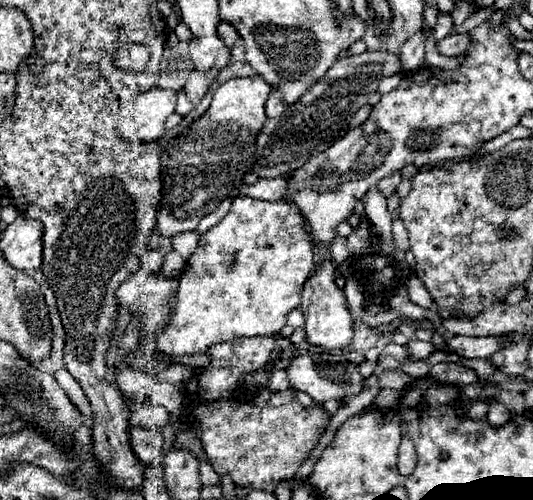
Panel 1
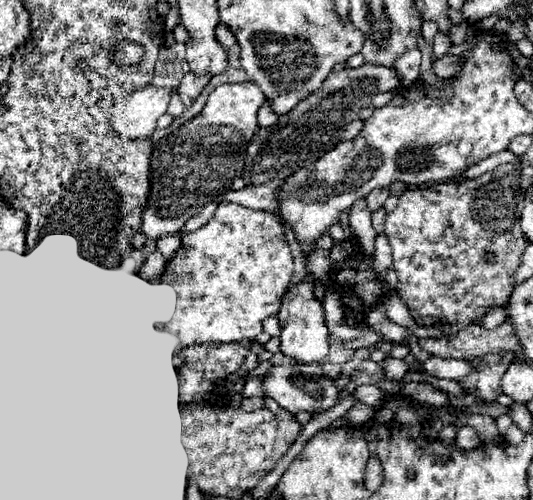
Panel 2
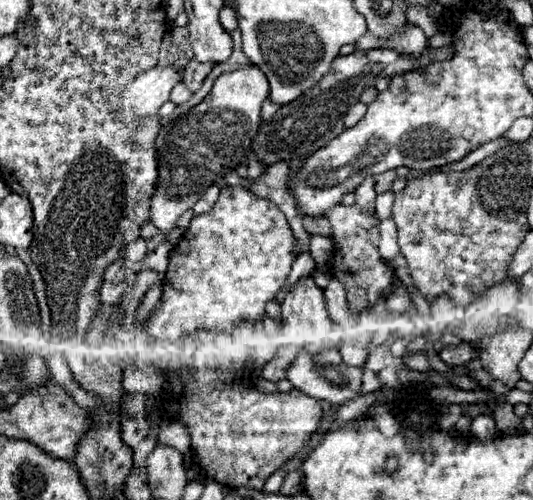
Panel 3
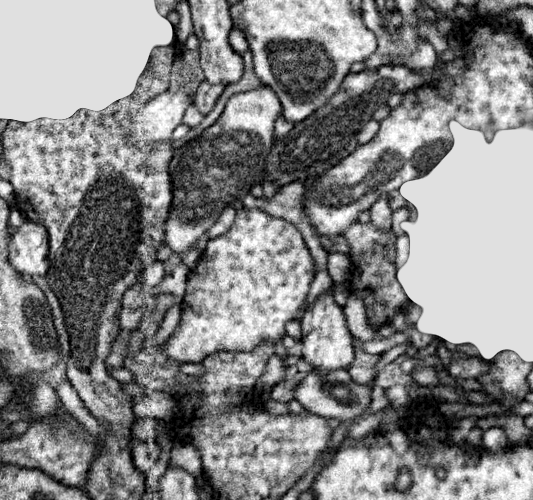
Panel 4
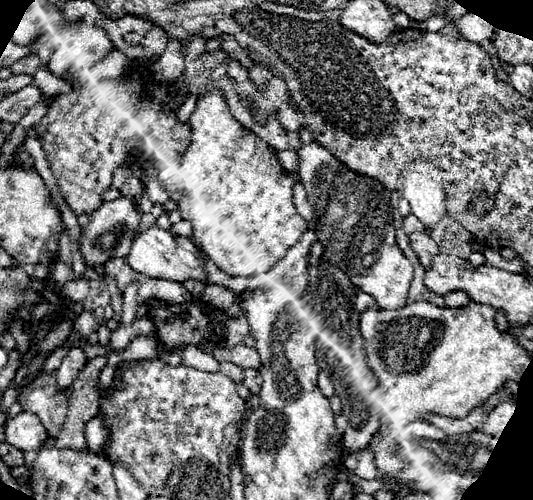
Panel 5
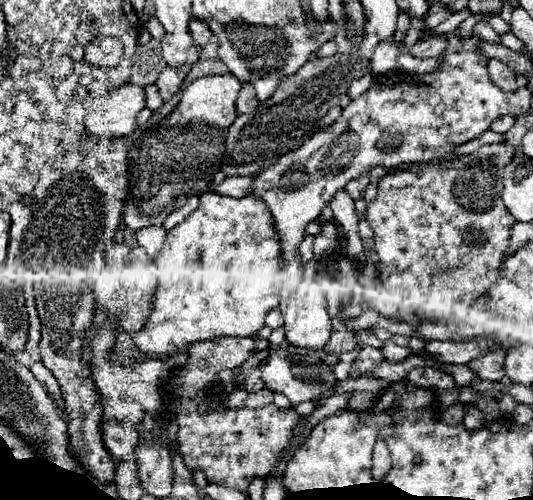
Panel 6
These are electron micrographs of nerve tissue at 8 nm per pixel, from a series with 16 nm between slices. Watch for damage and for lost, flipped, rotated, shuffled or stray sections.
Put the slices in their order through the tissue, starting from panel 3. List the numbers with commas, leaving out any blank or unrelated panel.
3, 4, 5, 2, 1, 6

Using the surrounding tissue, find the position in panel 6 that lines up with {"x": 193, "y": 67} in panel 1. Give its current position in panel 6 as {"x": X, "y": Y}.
{"x": 165, "y": 63}

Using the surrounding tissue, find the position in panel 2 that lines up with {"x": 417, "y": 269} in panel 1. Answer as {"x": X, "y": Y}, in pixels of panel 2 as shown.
{"x": 397, "y": 286}

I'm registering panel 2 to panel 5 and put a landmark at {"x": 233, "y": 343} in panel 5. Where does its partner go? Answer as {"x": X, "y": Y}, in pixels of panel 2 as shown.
{"x": 353, "y": 230}

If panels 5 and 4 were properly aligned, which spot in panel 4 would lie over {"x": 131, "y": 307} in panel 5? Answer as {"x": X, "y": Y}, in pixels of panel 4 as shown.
{"x": 387, "y": 340}

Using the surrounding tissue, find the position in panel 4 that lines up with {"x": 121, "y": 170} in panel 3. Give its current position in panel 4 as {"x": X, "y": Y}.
{"x": 136, "y": 194}

